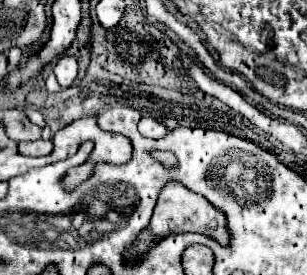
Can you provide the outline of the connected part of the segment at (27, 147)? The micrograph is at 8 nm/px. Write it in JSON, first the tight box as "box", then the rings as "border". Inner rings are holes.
{"box":[17,140,53,156],"border":[[[37,140],[37,142],[19,142],[17,144],[19,152],[25,156],[45,156],[53,150],[51,140]]]}

